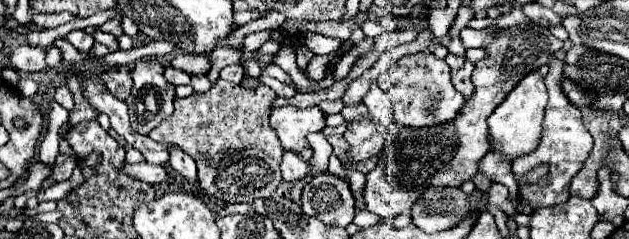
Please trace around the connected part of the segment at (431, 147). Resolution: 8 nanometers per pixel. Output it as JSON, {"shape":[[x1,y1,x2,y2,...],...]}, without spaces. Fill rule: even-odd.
{"shape":[[538,24,514,26,498,30,490,46,486,46,488,58,478,62,472,72,474,94,466,100,458,120,450,124,430,126,430,128,400,128,392,148,390,142,380,152,380,162,372,172,366,174,364,200,366,210,378,214,382,220,392,220,394,216,408,214,414,200,422,190,430,186,460,186,478,172,478,160,490,150,490,132,486,118,494,112,498,104,508,96,508,92,530,72,546,64,552,54,550,32]]}

